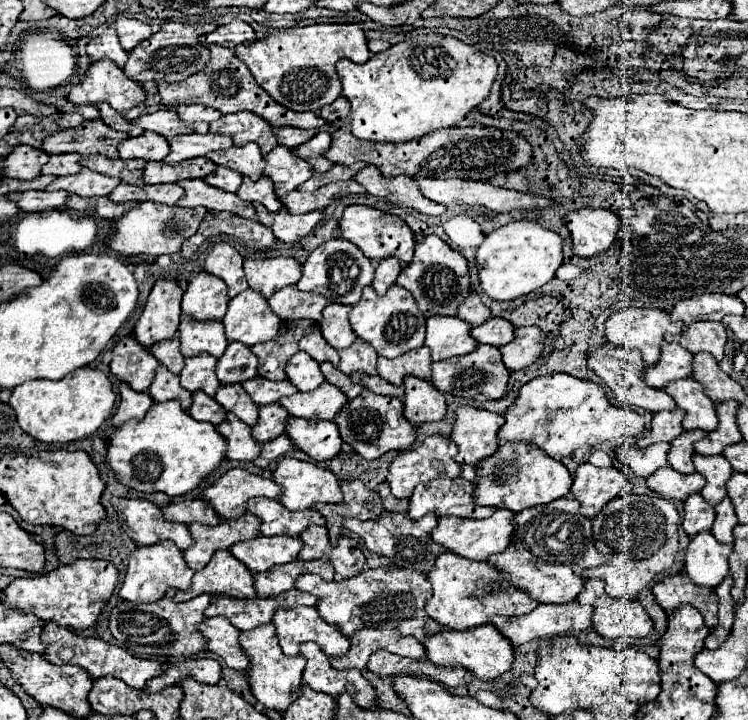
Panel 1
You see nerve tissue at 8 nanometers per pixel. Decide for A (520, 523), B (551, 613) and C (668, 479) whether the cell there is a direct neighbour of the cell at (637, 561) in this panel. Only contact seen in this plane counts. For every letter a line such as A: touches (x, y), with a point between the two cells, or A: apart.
A: touches (597, 550)
B: apart
C: touches (663, 497)

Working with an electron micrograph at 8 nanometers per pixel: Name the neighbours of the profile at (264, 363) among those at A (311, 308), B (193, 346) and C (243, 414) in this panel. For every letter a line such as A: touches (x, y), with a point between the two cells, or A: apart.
A: touches (299, 318)
B: apart
C: apart

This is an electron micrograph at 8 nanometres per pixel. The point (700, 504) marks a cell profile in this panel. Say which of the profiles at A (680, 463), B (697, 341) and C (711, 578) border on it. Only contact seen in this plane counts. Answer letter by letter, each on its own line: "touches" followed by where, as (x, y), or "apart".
A: apart
B: apart
C: touches (700, 530)

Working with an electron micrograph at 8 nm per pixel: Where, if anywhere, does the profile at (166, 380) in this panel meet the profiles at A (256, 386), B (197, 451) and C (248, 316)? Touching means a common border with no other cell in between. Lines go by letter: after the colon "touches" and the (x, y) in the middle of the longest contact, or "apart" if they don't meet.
A: apart
B: touches (173, 399)
C: apart

